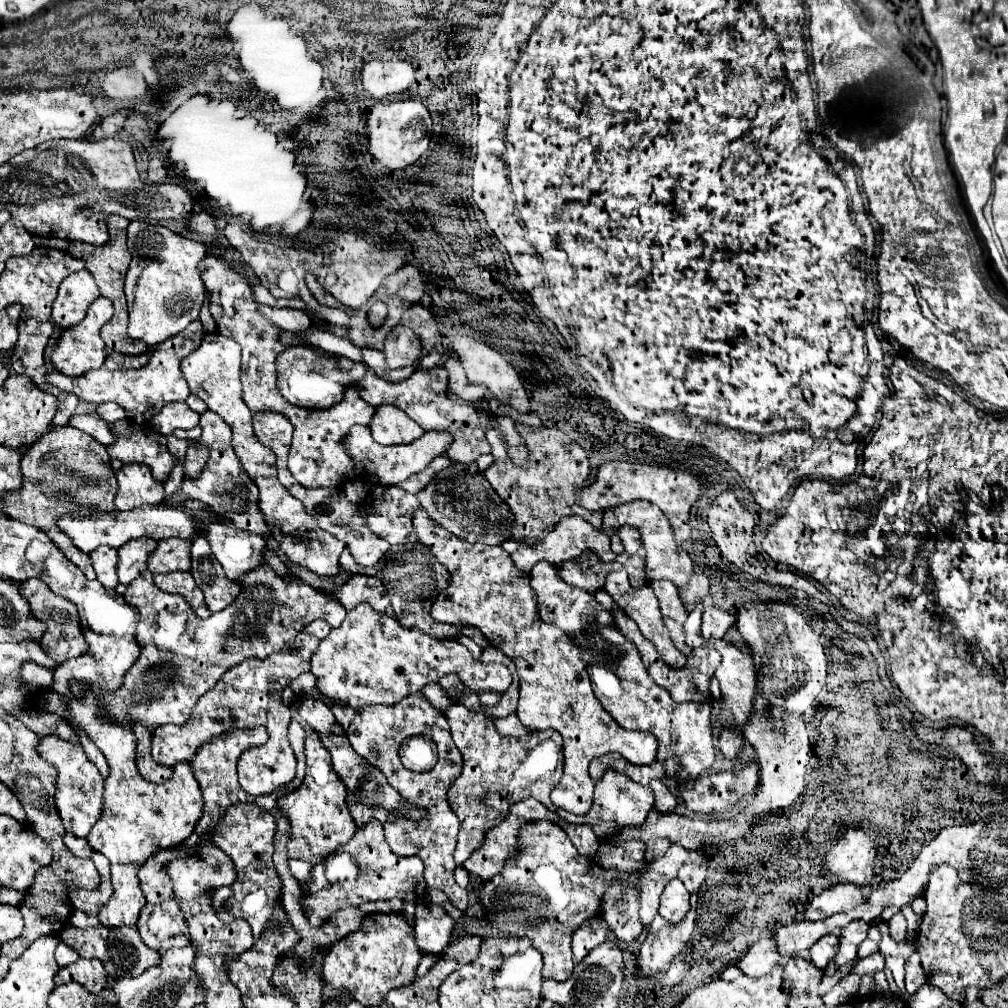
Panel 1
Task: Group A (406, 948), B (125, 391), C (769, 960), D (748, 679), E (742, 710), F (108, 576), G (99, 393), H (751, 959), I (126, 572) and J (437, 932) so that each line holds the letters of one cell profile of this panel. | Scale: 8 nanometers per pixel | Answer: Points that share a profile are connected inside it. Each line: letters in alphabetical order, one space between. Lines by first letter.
A
B G
C H
D E
F
I
J

